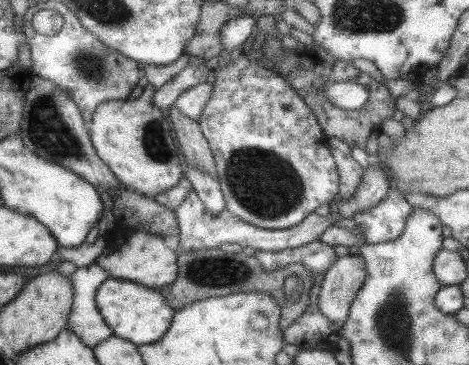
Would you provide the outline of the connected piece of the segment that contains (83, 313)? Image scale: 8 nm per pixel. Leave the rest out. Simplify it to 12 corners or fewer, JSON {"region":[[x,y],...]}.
{"region":[[94,262],[70,276],[65,328],[91,348],[113,332],[95,296],[110,275]]}

